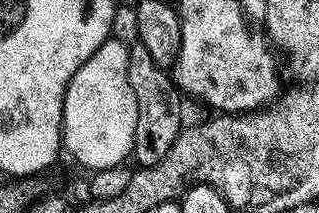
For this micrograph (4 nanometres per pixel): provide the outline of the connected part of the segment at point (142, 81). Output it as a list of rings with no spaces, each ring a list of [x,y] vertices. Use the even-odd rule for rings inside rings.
[[[140,41],[128,44],[125,60],[131,93],[135,93],[137,102],[137,120],[135,121],[131,159],[134,159],[137,167],[159,165],[159,161],[167,157],[171,145],[175,145],[175,137],[179,137],[179,133],[183,130],[183,122],[181,123],[183,95],[177,84],[174,83],[172,74],[166,68],[155,65],[151,53],[143,49]]]

